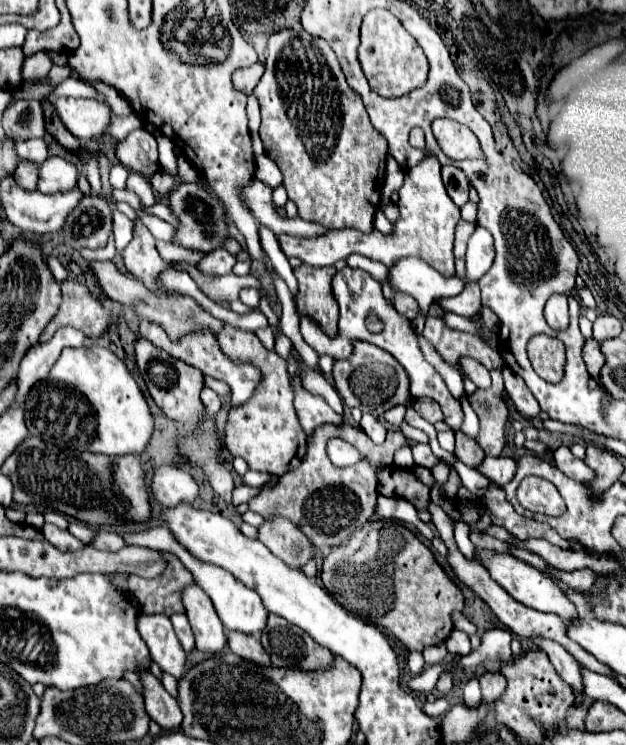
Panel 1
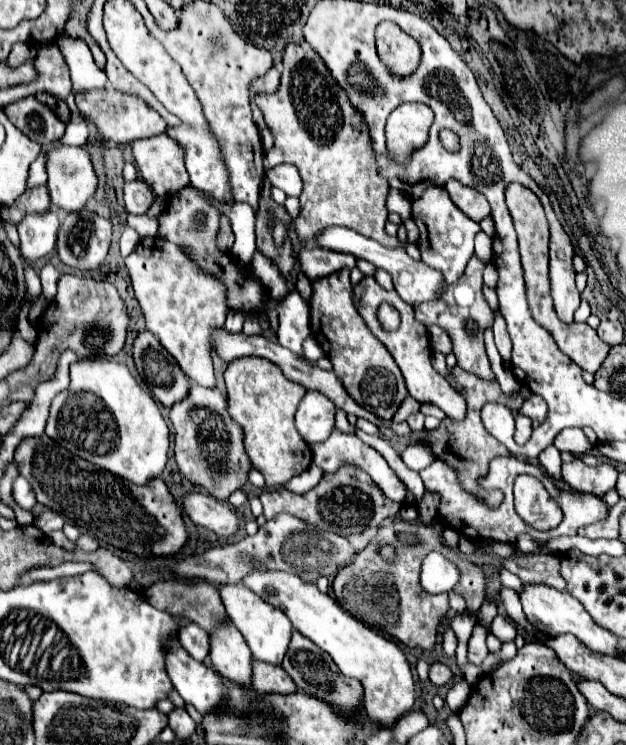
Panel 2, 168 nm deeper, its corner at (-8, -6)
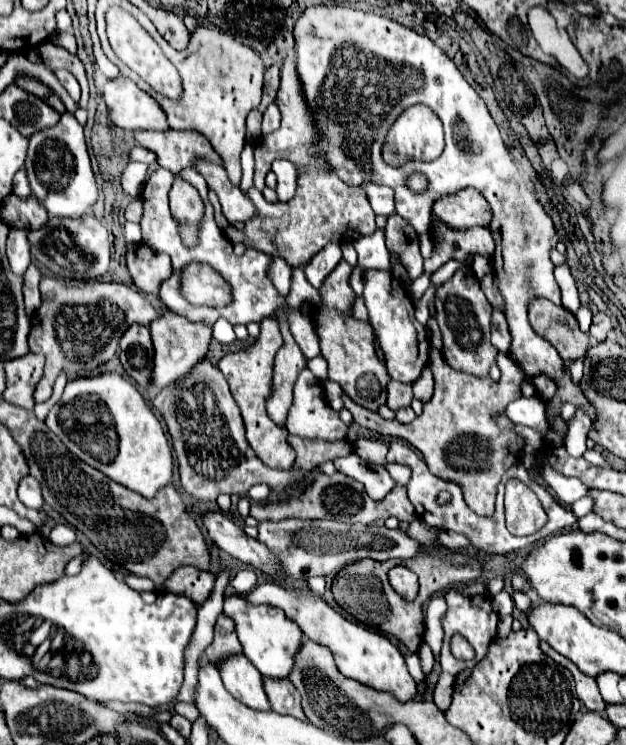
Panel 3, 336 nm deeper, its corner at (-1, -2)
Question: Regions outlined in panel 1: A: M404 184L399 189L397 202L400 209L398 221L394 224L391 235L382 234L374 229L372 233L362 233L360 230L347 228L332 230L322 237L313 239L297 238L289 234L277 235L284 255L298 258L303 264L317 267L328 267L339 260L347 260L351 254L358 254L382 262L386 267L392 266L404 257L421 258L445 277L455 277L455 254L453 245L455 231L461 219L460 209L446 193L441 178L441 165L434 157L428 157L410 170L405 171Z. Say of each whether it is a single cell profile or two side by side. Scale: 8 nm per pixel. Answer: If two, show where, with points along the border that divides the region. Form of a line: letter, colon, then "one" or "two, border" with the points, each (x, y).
A: one

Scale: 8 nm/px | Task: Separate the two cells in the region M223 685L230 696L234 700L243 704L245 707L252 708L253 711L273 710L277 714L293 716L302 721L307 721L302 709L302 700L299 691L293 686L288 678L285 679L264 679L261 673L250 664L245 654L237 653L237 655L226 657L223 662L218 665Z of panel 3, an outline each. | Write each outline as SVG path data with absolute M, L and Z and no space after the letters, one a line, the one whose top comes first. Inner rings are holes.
M245 654L226 657L218 665L223 685L234 700L253 711L268 711L270 703L264 690L264 677L250 664Z
M288 678L264 679L264 690L268 696L270 710L277 714L293 716L307 721L302 709L302 700L299 691Z

